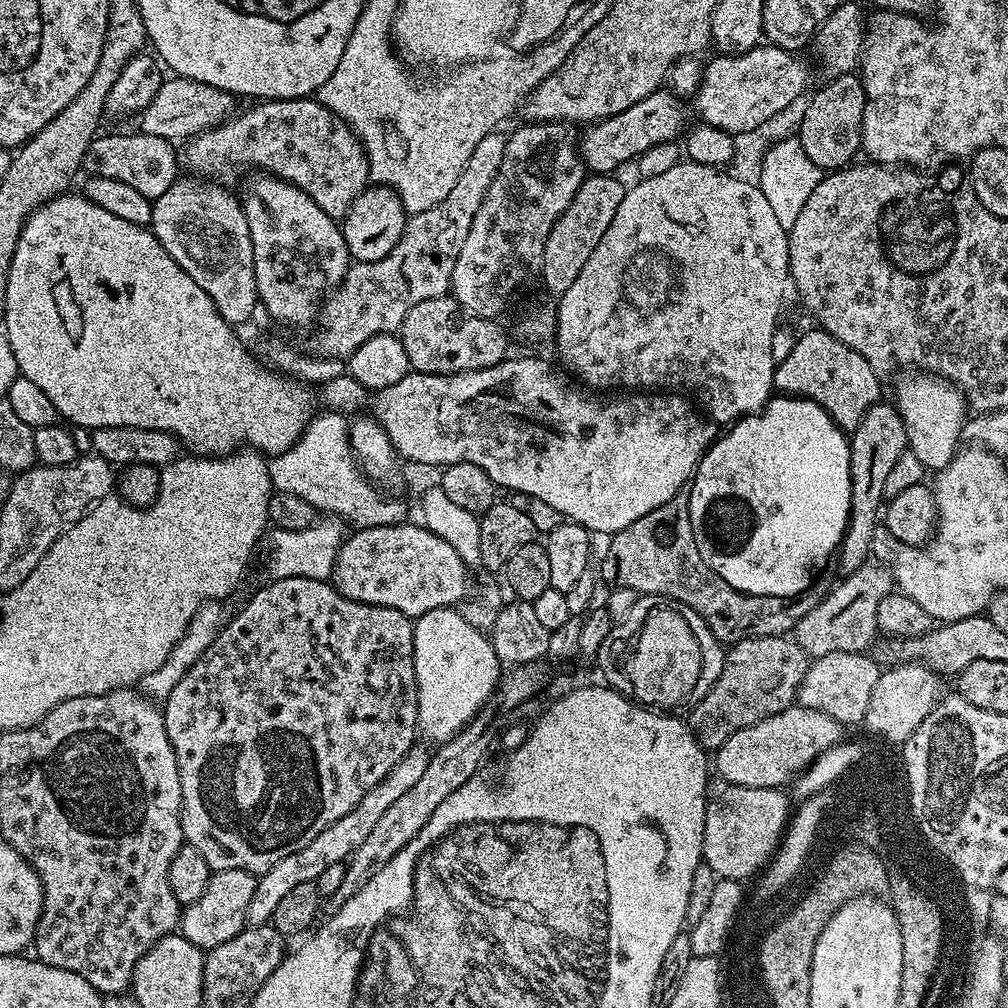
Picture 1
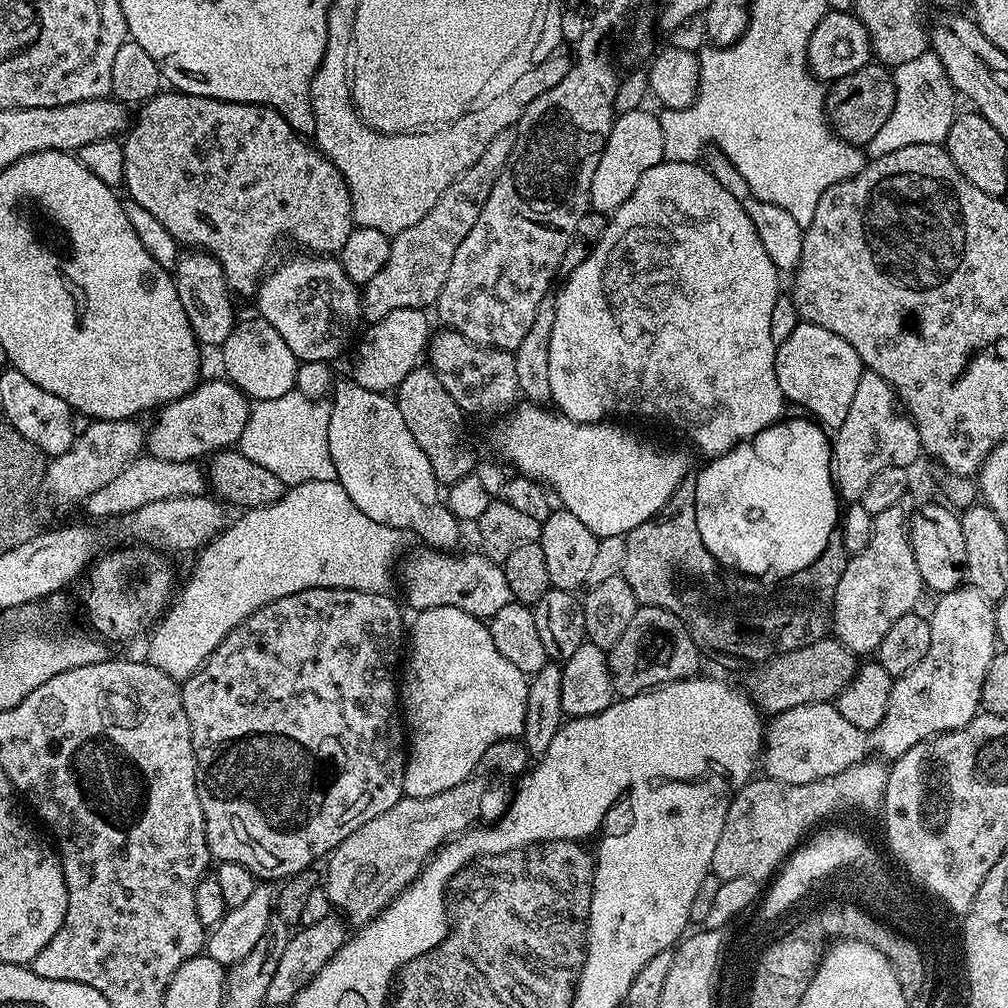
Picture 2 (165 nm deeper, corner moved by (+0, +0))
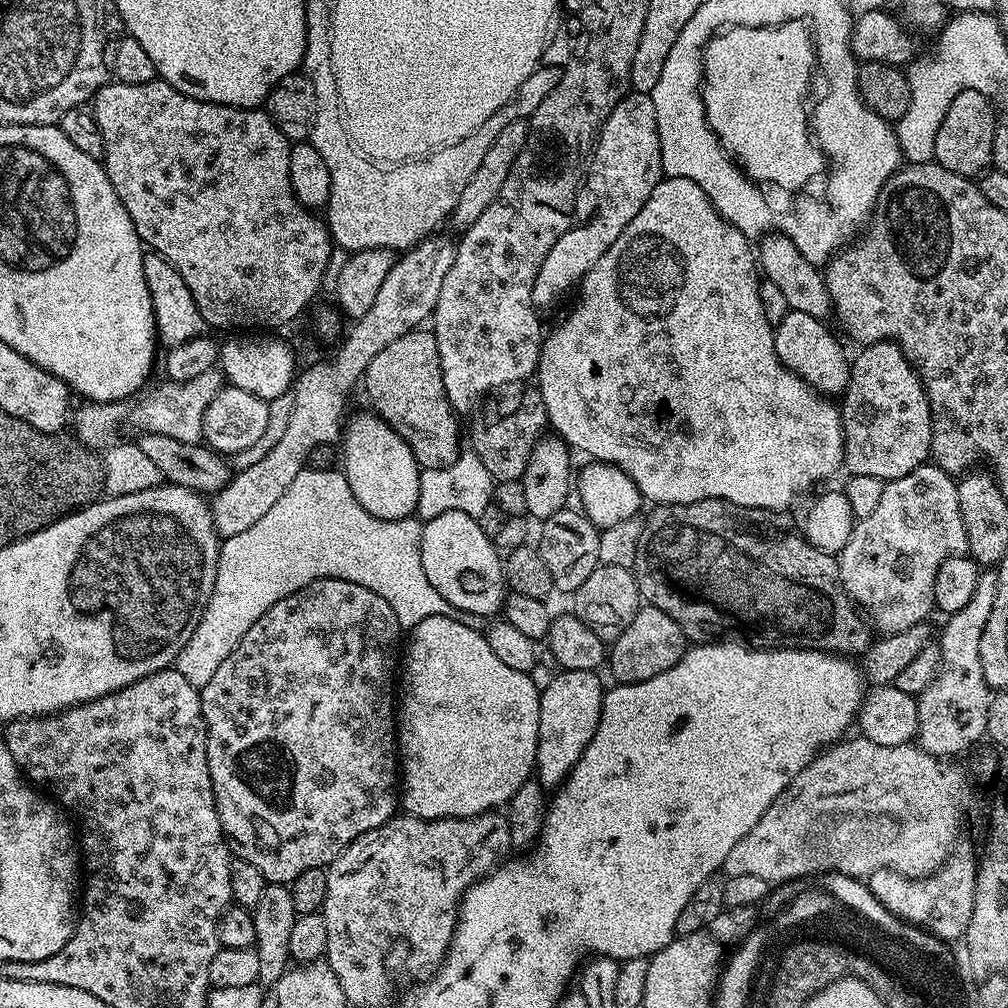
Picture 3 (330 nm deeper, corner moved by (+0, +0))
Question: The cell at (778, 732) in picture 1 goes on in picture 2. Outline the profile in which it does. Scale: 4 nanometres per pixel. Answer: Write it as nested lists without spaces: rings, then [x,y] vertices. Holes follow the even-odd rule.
[[[961,586],[950,590],[949,592],[943,593],[937,600],[940,601],[937,602],[936,609],[930,612],[930,619],[928,622],[930,626],[930,650],[926,650],[926,654],[922,657],[922,662],[918,662],[918,666],[906,670],[906,674],[902,674],[893,679],[892,689],[890,690],[890,702],[886,706],[886,714],[882,718],[882,722],[878,722],[878,726],[874,730],[867,732],[858,726],[854,726],[850,722],[846,722],[846,718],[842,718],[842,714],[836,709],[835,703],[832,702],[794,706],[785,712],[777,712],[767,721],[764,729],[762,772],[767,779],[777,780],[778,782],[790,782],[791,784],[805,784],[806,782],[825,780],[834,774],[842,774],[842,770],[846,770],[850,766],[854,766],[863,760],[875,757],[877,754],[884,758],[895,758],[906,754],[906,750],[910,750],[910,746],[918,746],[918,742],[928,740],[931,736],[938,736],[941,732],[953,732],[954,730],[958,730],[962,726],[966,726],[966,722],[970,722],[978,715],[982,708],[980,695],[982,694],[982,686],[986,682],[986,670],[990,670],[990,662],[995,658],[998,651],[998,641],[996,638],[996,609],[993,601],[986,598],[986,594],[981,594],[977,588],[971,586]]]

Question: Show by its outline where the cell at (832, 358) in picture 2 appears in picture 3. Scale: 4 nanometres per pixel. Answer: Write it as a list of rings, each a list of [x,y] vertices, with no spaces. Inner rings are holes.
[[[789,310],[786,318],[782,318],[782,322],[775,325],[774,350],[782,366],[805,380],[817,392],[829,398],[836,398],[848,385],[850,356],[844,353],[843,346],[836,341],[835,334],[826,325],[828,324],[823,319]]]

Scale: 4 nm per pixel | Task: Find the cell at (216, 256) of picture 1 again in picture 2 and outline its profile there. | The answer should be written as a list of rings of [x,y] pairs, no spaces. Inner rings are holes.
[[[184,250],[176,260],[174,279],[178,298],[182,298],[182,306],[188,315],[190,326],[194,330],[197,341],[201,345],[224,345],[230,337],[232,329],[238,323],[236,308],[232,305],[233,293],[228,287],[222,266],[203,250]]]

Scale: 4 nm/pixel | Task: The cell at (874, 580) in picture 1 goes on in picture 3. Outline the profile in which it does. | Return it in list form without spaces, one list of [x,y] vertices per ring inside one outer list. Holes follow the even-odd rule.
[[[934,462],[920,464],[910,470],[910,474],[887,481],[882,490],[882,502],[878,502],[868,517],[855,521],[849,541],[838,553],[840,577],[848,597],[856,601],[881,633],[906,632],[910,626],[925,623],[936,608],[934,578],[942,562],[967,553],[966,526],[962,522],[962,510],[958,510],[956,486],[957,481]]]

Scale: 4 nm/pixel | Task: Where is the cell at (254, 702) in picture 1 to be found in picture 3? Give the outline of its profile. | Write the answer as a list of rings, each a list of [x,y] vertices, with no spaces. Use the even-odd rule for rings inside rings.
[[[315,580],[302,590],[282,598],[282,602],[270,606],[270,610],[266,610],[266,614],[262,614],[262,618],[258,618],[258,622],[254,622],[254,626],[250,626],[250,630],[246,630],[246,634],[241,638],[239,646],[230,654],[230,658],[226,658],[226,662],[222,662],[222,666],[218,666],[217,672],[214,673],[214,678],[210,678],[210,682],[206,682],[206,686],[200,689],[200,705],[202,706],[202,714],[206,722],[206,754],[208,755],[208,765],[210,766],[210,782],[214,790],[220,825],[233,857],[237,860],[251,862],[257,870],[262,870],[267,883],[291,885],[292,880],[298,878],[298,874],[302,874],[302,870],[327,869],[328,865],[333,864],[344,853],[344,849],[349,844],[354,843],[359,836],[374,830],[378,826],[382,826],[387,820],[391,820],[393,816],[397,815],[398,712],[394,707],[394,701],[398,696],[398,680],[397,677],[396,680],[392,677],[392,671],[395,668],[397,671],[398,657],[402,652],[402,636],[400,640],[400,635],[402,635],[402,629],[398,618],[394,614],[394,610],[390,610],[390,602],[386,602],[386,598],[378,598],[378,594],[374,594],[374,590],[370,590],[366,586],[358,586],[354,582],[346,582],[345,580]]]

